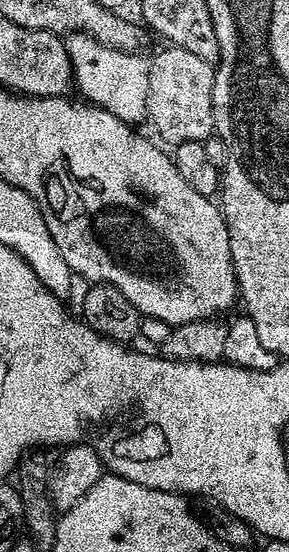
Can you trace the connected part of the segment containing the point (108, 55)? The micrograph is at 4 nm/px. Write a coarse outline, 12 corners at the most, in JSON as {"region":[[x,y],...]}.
{"region":[[86,34],[65,47],[76,89],[145,122],[149,58]]}

